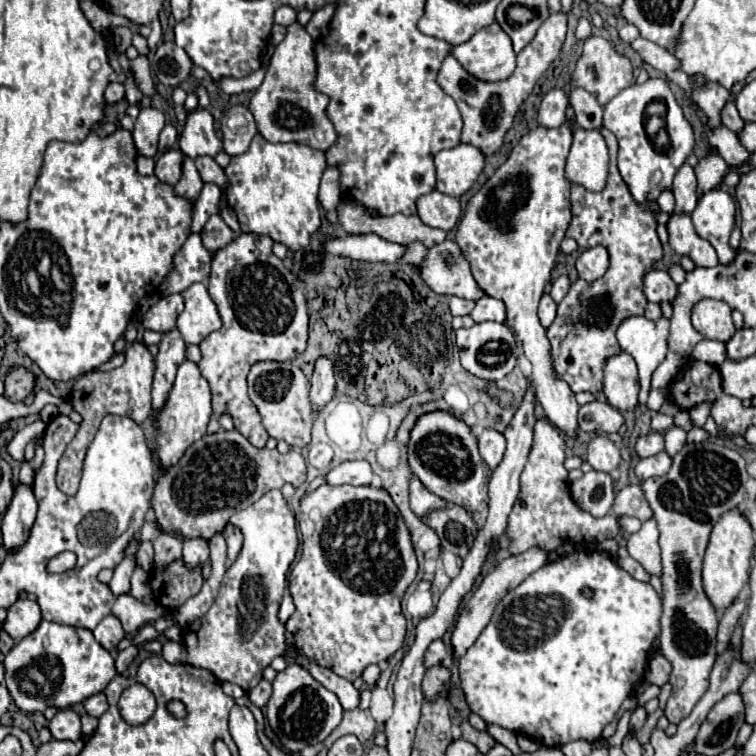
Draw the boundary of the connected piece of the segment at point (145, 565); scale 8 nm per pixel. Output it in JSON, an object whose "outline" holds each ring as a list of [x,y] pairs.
{"outline":[[[150,541],[140,543],[140,547],[138,547],[136,553],[134,553],[134,561],[136,561],[136,565],[142,567],[144,571],[150,571],[150,569],[152,569],[152,559],[154,559],[152,543],[150,543]]]}

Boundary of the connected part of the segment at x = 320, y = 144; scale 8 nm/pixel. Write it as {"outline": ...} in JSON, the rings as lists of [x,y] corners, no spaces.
{"outline":[[[294,21],[288,25],[284,41],[276,47],[266,77],[262,85],[254,91],[250,99],[250,111],[256,119],[260,135],[270,143],[304,143],[312,149],[326,151],[336,141],[334,125],[326,115],[328,97],[314,91],[312,83],[316,77],[316,59],[314,59],[314,39],[306,29]]]}

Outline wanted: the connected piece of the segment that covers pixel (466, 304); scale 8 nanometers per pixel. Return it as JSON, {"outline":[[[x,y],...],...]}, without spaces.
{"outline":[[[450,297],[450,313],[452,315],[470,315],[474,309],[474,301],[460,299],[460,297]]]}

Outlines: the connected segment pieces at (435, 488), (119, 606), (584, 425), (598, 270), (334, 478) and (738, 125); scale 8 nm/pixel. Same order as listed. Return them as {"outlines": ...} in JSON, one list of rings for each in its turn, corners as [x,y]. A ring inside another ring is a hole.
{"outlines":[[[[434,411],[422,415],[412,429],[408,443],[408,461],[412,473],[438,497],[448,503],[456,503],[466,511],[484,511],[488,507],[488,481],[490,467],[478,453],[476,437],[470,427],[446,411]]],[[[130,593],[118,595],[116,603],[112,607],[112,615],[120,619],[126,633],[136,633],[140,627],[144,627],[150,621],[156,621],[160,617],[166,617],[168,611],[160,607],[160,603],[140,603]]],[[[604,401],[582,405],[578,411],[578,427],[590,435],[596,431],[616,433],[622,423],[624,423],[622,413]]],[[[596,245],[592,249],[586,249],[578,257],[576,269],[578,269],[580,277],[584,281],[588,281],[588,283],[600,279],[606,273],[606,269],[608,269],[608,251],[604,247],[600,247],[600,245]]],[[[344,461],[330,469],[324,479],[328,485],[370,485],[372,475],[368,461]]],[[[732,99],[722,107],[722,111],[720,111],[720,119],[722,119],[722,123],[724,123],[728,129],[732,129],[734,133],[738,133],[738,131],[742,129],[742,125],[744,125],[744,121],[740,119],[740,115],[738,115],[736,105],[734,105]]]]}

